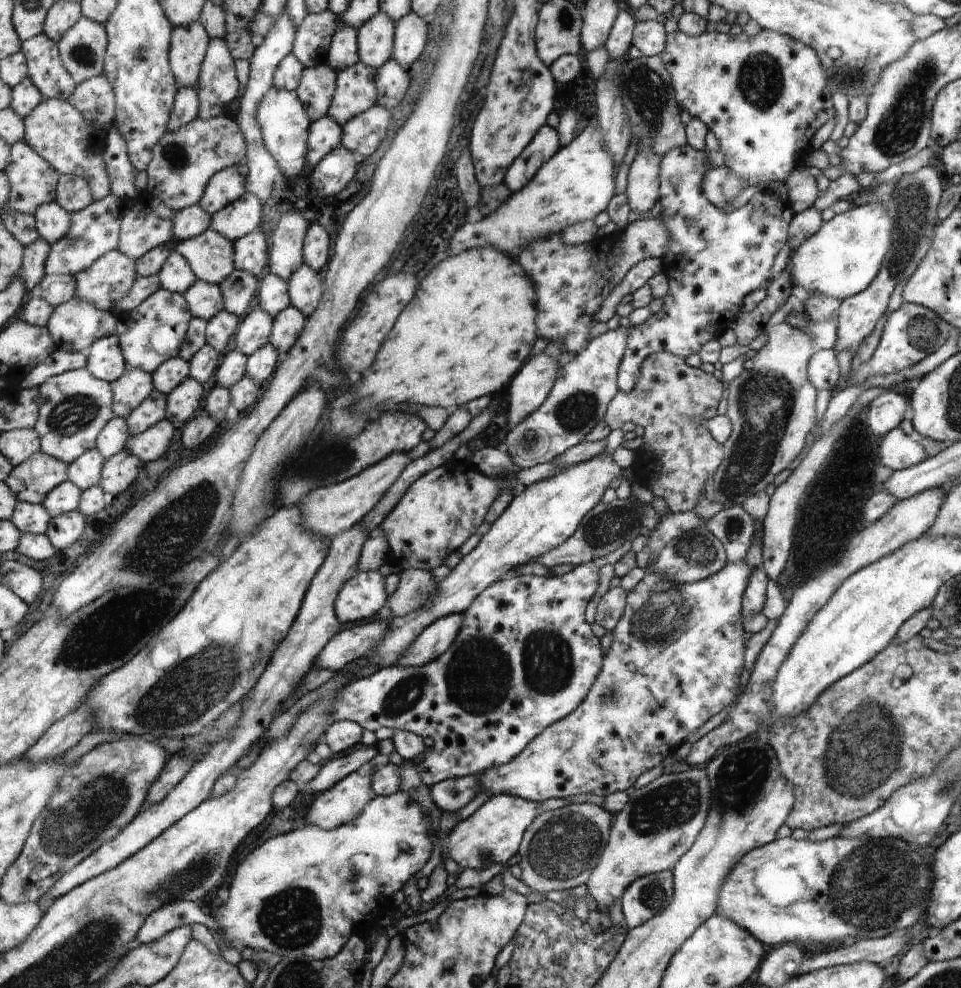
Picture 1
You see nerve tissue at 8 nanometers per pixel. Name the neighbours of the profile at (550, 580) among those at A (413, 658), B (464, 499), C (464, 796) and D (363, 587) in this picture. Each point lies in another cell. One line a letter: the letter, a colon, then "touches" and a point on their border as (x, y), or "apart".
A: touches (441, 653)
B: apart
C: touches (454, 777)
D: apart

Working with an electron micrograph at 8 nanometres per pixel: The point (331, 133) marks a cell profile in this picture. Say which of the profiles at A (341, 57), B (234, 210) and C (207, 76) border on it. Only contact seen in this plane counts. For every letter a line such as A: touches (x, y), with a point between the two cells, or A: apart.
A: apart
B: apart
C: apart

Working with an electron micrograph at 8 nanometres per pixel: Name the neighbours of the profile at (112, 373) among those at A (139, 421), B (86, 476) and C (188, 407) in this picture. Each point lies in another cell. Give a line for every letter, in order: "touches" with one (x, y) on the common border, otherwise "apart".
A: apart
B: apart
C: apart

